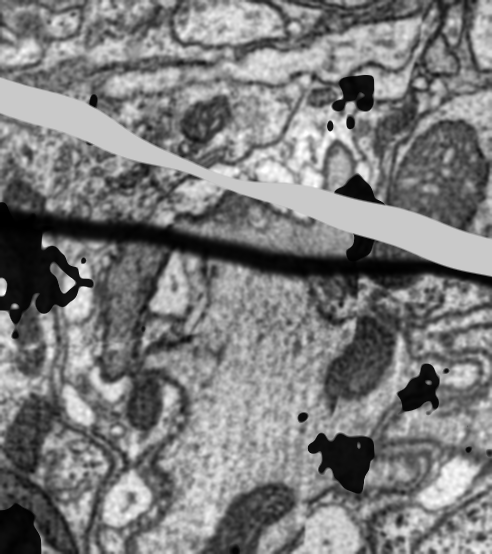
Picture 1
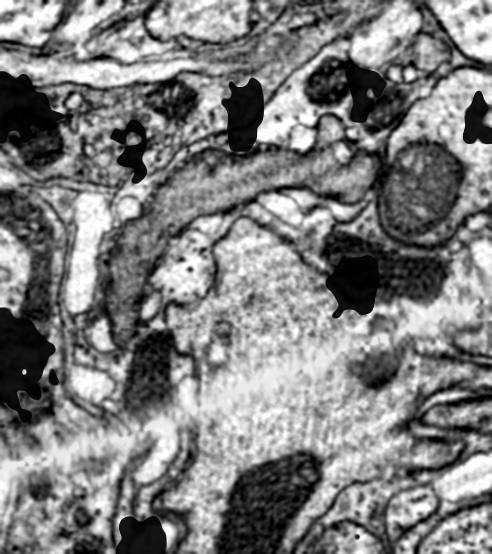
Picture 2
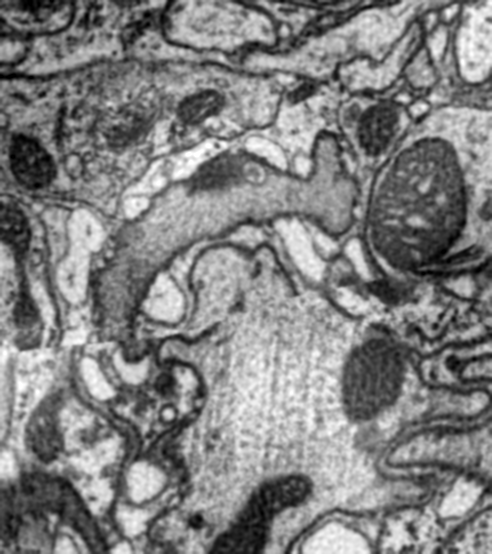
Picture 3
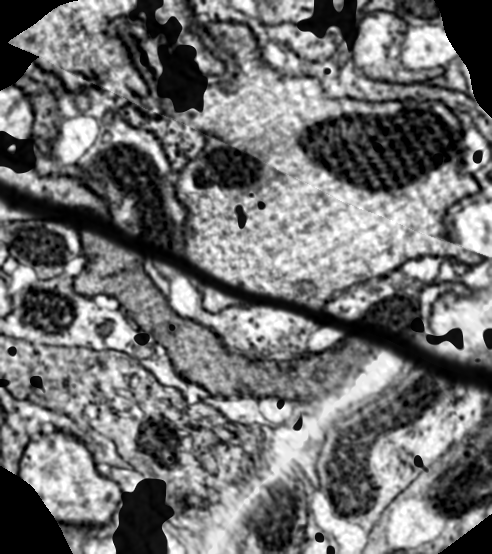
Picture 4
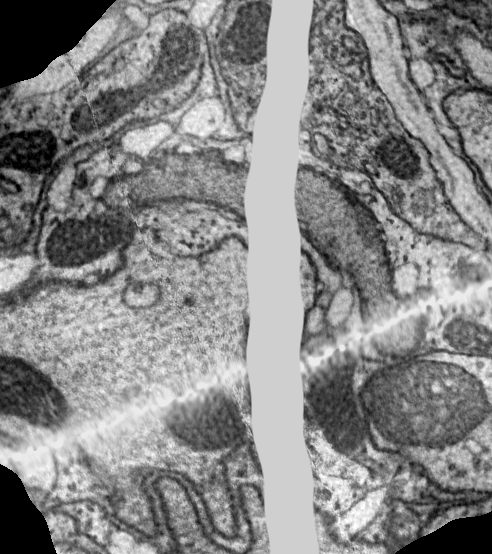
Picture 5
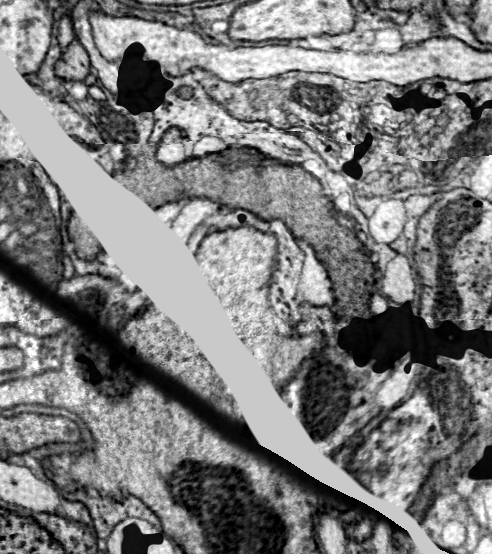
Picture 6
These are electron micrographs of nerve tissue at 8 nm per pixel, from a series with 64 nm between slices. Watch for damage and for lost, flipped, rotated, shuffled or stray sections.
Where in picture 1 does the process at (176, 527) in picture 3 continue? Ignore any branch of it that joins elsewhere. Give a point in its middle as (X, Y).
(284, 412)

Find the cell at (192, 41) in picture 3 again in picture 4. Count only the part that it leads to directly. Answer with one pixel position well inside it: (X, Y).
(58, 475)

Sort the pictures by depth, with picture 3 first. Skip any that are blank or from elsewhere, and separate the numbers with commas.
3, 1, 6, 5, 2, 4

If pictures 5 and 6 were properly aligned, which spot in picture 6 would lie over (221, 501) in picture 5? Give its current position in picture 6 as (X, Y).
(22, 382)

